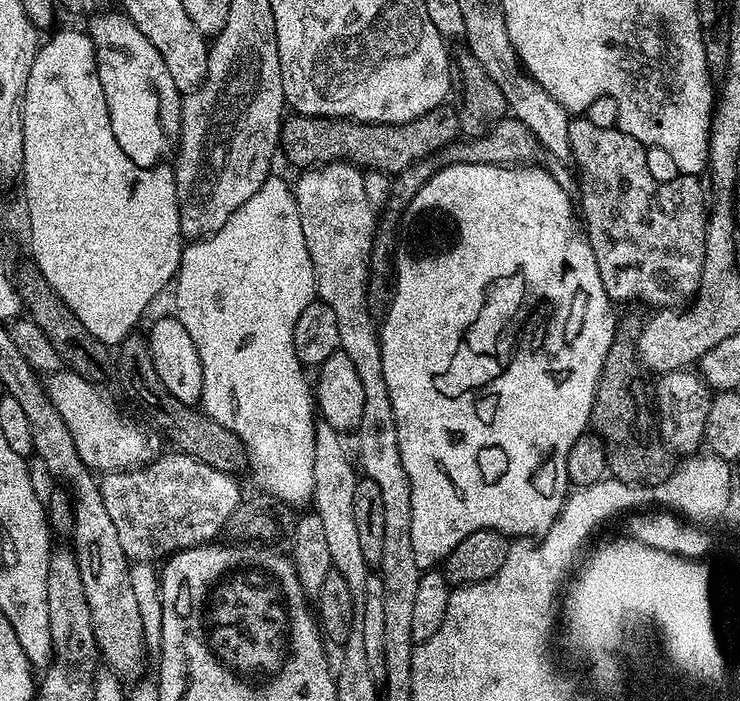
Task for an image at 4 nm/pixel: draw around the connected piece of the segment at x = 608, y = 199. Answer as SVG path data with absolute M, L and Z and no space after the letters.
M572 118L568 121L568 133L570 134L570 146L572 147L571 159L580 163L584 171L584 193L578 196L578 208L582 213L582 224L588 233L588 241L594 250L594 258L598 262L598 274L602 278L602 286L606 290L609 300L641 300L644 304L656 304L652 306L680 306L691 301L700 290L700 275L704 265L704 232L708 229L708 215L706 204L704 208L704 188L695 176L678 175L670 182L658 182L646 166L646 154L648 148L639 144L630 134L620 131L619 127L603 129L594 126L585 118Z

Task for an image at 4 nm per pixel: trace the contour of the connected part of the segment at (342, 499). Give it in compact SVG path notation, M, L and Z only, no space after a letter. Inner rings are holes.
M317 423L314 442L314 490L311 503L318 518L322 518L333 569L340 572L342 578L346 578L353 596L360 598L364 594L364 581L370 575L370 565L362 554L362 546L358 543L358 529L354 523L354 490L358 472L354 467L353 457L350 452L348 457L348 452L340 440L343 440L341 433L335 432L329 424Z

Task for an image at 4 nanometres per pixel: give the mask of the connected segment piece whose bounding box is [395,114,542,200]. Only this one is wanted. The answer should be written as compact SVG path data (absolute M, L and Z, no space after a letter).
M509 114L484 135L457 139L455 142L447 144L435 155L427 156L426 159L411 164L406 170L395 173L395 177L400 180L400 188L396 188L396 192L404 192L404 196L409 196L412 200L414 194L418 194L420 187L445 164L502 164L512 166L517 162L535 161L532 159L538 154L541 155L541 152L540 145L536 143L536 135L523 122Z

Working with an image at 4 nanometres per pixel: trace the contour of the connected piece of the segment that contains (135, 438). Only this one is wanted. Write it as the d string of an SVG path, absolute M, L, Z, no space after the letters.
M71 370L56 371L46 380L50 402L62 416L74 440L74 450L78 450L78 458L96 474L135 469L155 460L158 456L155 438L148 436L147 430L139 428L130 417L123 416L96 388L99 387L93 381Z

